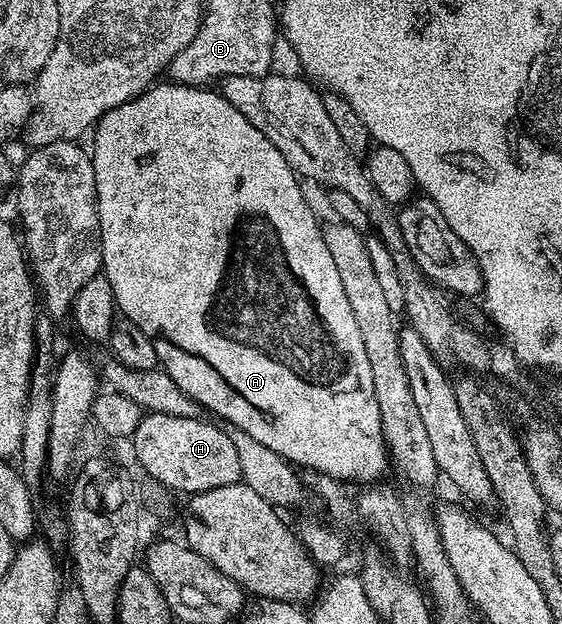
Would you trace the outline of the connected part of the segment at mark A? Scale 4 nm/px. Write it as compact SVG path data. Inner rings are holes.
M173 82L155 83L146 89L134 100L124 102L112 110L108 110L102 115L96 127L93 129L94 148L92 147L92 159L94 162L94 173L96 174L96 194L98 195L98 229L102 239L102 272L114 290L114 302L117 311L127 320L131 320L144 334L148 334L156 346L158 363L165 371L170 373L170 377L186 394L193 397L200 406L210 412L215 412L218 416L223 416L227 420L227 425L244 430L256 442L262 446L268 446L270 450L276 450L291 464L299 469L311 468L312 473L319 476L330 476L339 482L355 480L358 486L369 486L383 479L386 467L391 467L392 460L388 455L386 439L382 433L382 423L380 422L380 406L376 406L376 386L372 386L372 365L368 363L368 353L364 350L364 337L360 335L360 325L356 323L356 314L352 314L352 305L348 302L347 295L344 294L344 285L340 283L340 273L336 270L336 262L332 262L332 254L328 254L326 237L323 225L318 225L318 220L314 217L314 212L310 209L310 204L306 201L306 196L302 193L299 177L285 161L283 154L261 133L260 130L252 126L252 123L240 112L236 106L232 106L217 91L209 92L209 87L193 88L187 84L175 84Z

